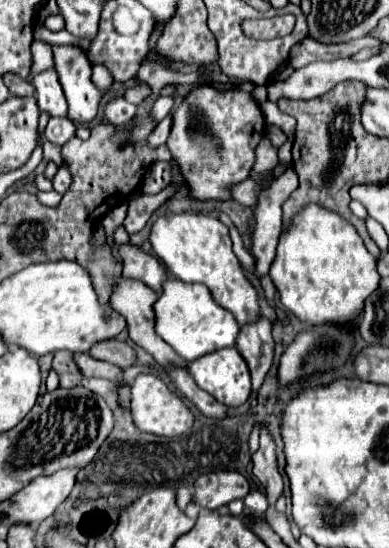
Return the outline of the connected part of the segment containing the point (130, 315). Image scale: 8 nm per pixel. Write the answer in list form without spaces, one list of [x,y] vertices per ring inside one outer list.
[[[120,276],[120,280],[116,282],[116,288],[112,288],[112,296],[110,296],[110,306],[120,312],[126,322],[128,322],[128,332],[130,332],[130,338],[142,346],[146,352],[150,352],[154,356],[154,360],[162,366],[162,368],[168,368],[170,364],[176,364],[176,366],[188,366],[184,360],[180,360],[180,356],[176,356],[172,352],[172,348],[154,332],[154,312],[152,312],[152,304],[156,302],[158,294],[148,288],[146,284],[140,284],[140,280],[128,280],[124,276]]]

